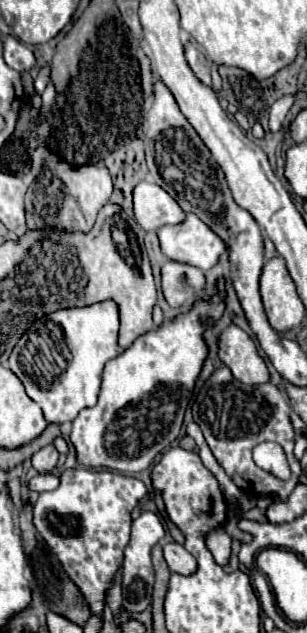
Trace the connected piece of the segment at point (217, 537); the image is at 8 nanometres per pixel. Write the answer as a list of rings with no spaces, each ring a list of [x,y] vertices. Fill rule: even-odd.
[[[217,526],[215,530],[207,532],[205,542],[207,542],[207,548],[211,550],[211,554],[213,554],[213,558],[215,558],[215,562],[217,562],[219,566],[223,566],[223,564],[229,562],[231,536],[225,532],[223,526]]]

